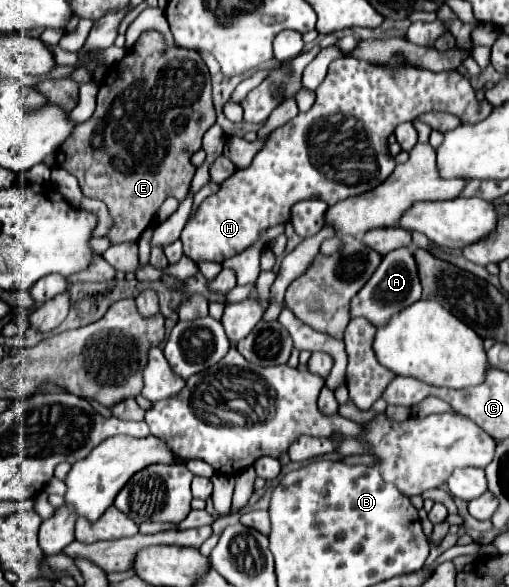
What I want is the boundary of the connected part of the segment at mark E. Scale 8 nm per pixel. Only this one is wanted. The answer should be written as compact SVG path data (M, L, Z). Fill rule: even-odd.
M145 31L133 49L107 71L97 93L97 109L93 117L71 131L57 151L57 165L79 179L79 187L85 197L99 199L107 205L113 219L113 227L109 231L113 237L109 239L111 245L137 241L169 195L181 201L189 193L189 185L195 175L191 155L201 149L201 137L213 123L215 107L211 99L211 77L201 55L167 45L165 35L159 31ZM91 169L95 169L95 177L99 179L97 187L85 181L85 173Z

